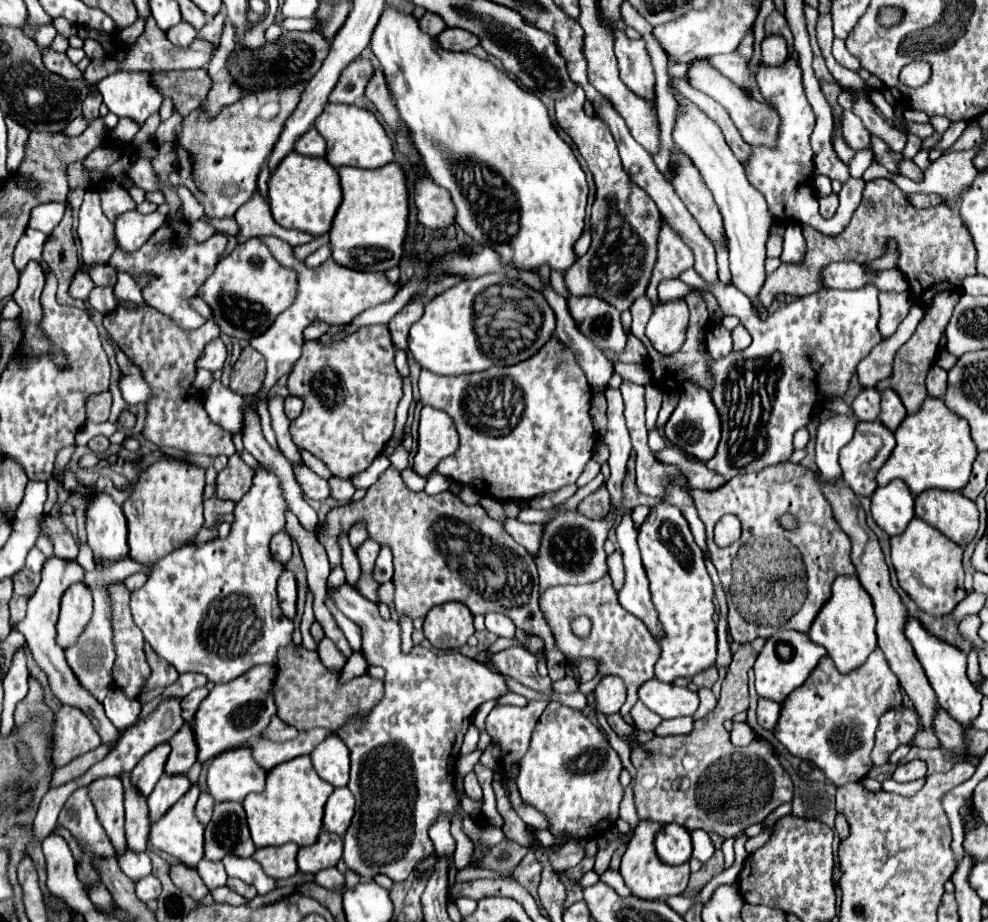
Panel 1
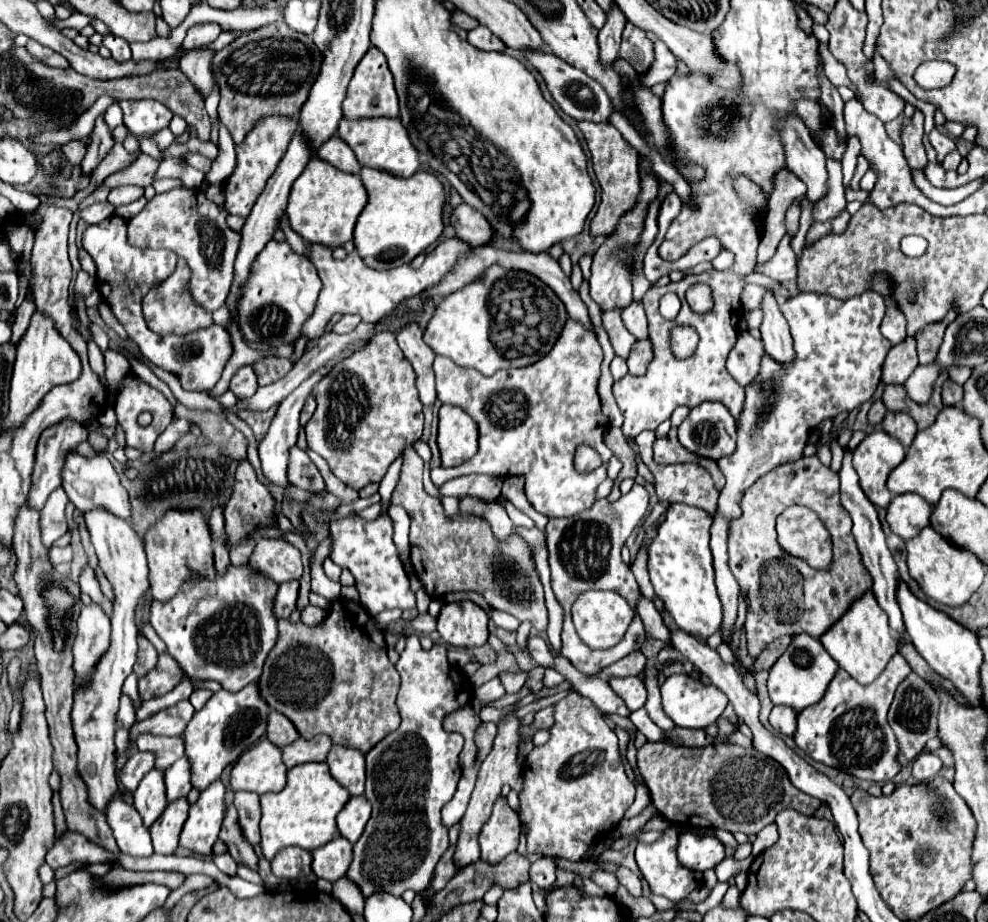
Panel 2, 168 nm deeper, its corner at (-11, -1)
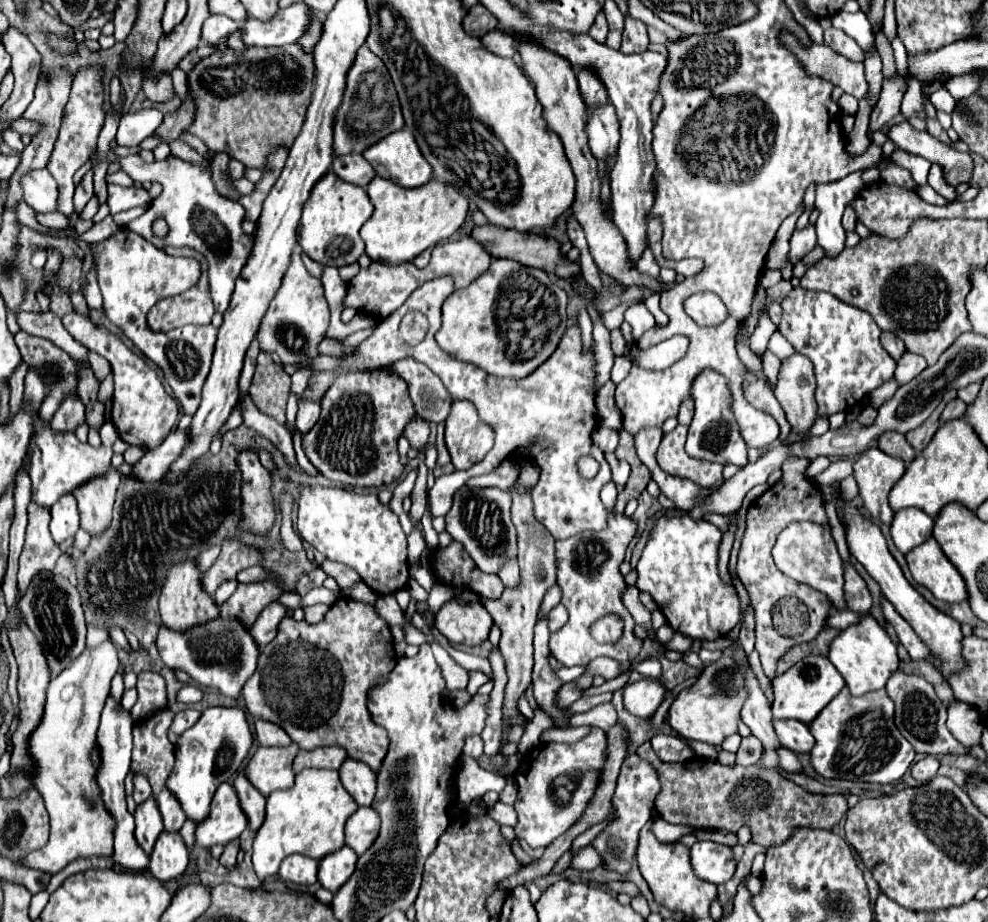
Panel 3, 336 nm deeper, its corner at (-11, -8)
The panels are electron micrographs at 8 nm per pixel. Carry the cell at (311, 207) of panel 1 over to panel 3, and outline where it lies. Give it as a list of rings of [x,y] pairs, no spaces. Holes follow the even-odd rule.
[[[327,172],[319,184],[311,190],[307,204],[303,204],[301,220],[299,220],[299,246],[307,256],[311,256],[319,264],[327,266],[345,266],[357,262],[357,258],[365,252],[363,240],[359,238],[359,228],[373,214],[373,204],[365,192],[365,188],[341,180],[337,174]]]

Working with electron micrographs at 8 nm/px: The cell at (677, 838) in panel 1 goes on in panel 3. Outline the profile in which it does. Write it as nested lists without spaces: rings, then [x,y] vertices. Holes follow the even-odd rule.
[[[697,842],[691,848],[693,872],[711,884],[727,882],[735,872],[733,850],[715,842]]]

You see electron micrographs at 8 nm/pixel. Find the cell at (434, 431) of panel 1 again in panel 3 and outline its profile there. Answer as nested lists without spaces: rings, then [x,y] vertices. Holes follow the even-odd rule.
[[[453,402],[445,420],[445,444],[455,470],[469,470],[493,446],[493,430],[483,424],[469,402]]]

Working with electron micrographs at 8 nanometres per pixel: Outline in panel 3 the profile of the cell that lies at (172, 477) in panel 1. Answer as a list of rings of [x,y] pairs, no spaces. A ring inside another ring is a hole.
[[[183,560],[183,564],[175,564],[175,568],[171,568],[171,572],[167,572],[167,576],[163,578],[163,588],[159,596],[159,612],[167,628],[181,632],[181,630],[191,628],[193,624],[203,624],[219,616],[219,608],[213,596],[203,592],[203,584],[199,584],[199,578],[201,578],[201,572],[197,568],[197,560]]]

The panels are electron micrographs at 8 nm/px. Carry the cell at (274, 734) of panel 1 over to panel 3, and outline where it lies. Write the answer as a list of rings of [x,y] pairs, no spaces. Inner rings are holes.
[[[255,720],[255,738],[261,746],[289,746],[291,738],[287,732],[267,720]]]

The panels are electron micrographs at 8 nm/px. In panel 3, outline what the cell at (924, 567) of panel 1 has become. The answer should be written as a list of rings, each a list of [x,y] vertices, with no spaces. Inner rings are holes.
[[[931,538],[907,554],[911,576],[929,588],[937,600],[955,604],[967,600],[967,584],[959,570],[947,560],[939,544]]]

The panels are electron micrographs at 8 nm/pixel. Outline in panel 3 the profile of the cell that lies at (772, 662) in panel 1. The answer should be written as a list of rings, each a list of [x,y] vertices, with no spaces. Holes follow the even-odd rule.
[[[805,656],[799,664],[793,664],[785,674],[773,680],[773,718],[795,718],[809,724],[845,686],[843,676],[825,656]]]

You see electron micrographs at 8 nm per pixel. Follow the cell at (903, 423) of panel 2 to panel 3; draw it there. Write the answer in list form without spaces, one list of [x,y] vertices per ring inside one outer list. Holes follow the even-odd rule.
[[[885,432],[881,438],[879,438],[879,448],[889,454],[889,456],[895,456],[895,458],[901,458],[905,460],[907,464],[915,458],[915,448],[911,448],[911,444],[905,440],[903,434],[899,432]]]

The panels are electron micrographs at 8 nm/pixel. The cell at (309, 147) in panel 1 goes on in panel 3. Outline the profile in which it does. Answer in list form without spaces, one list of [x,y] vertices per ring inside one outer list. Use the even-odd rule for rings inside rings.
[[[351,154],[351,156],[335,156],[335,164],[331,166],[331,170],[341,178],[347,180],[351,184],[357,186],[367,186],[371,182],[371,178],[375,176],[371,164],[359,154]]]

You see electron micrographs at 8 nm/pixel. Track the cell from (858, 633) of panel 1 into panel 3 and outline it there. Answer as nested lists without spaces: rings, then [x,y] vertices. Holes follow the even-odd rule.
[[[873,614],[861,616],[861,620],[857,624],[851,624],[839,636],[835,636],[827,658],[839,670],[839,674],[845,678],[845,684],[853,696],[863,696],[867,692],[883,688],[887,684],[889,676],[899,670],[897,646],[893,644],[891,636],[887,634],[887,628],[883,624],[879,624]]]

